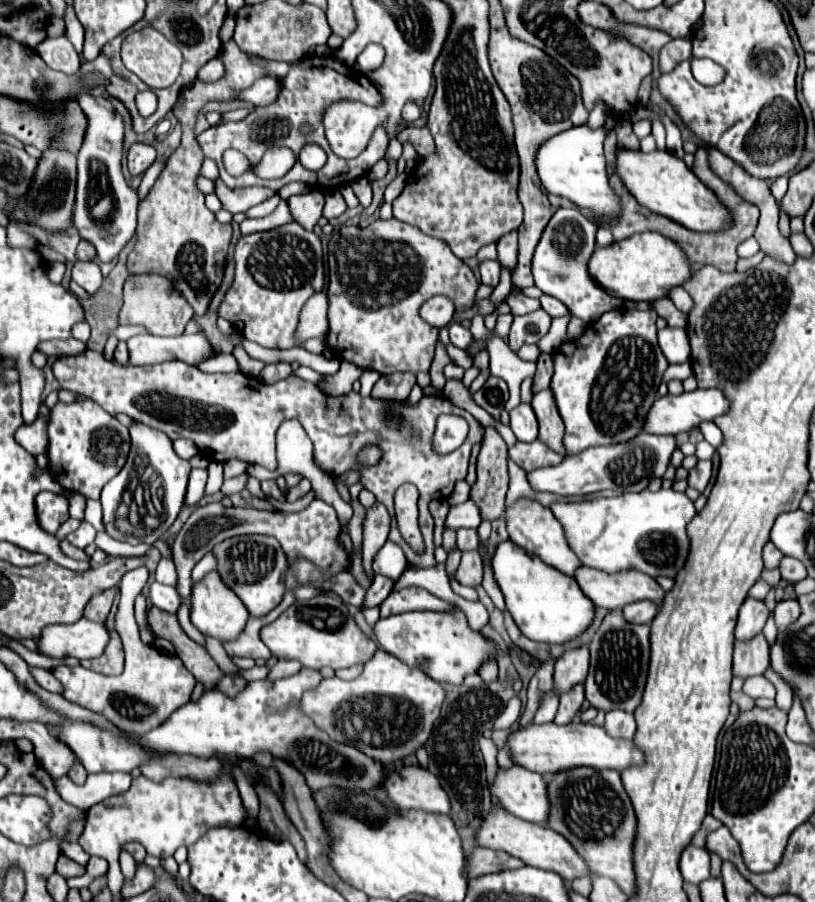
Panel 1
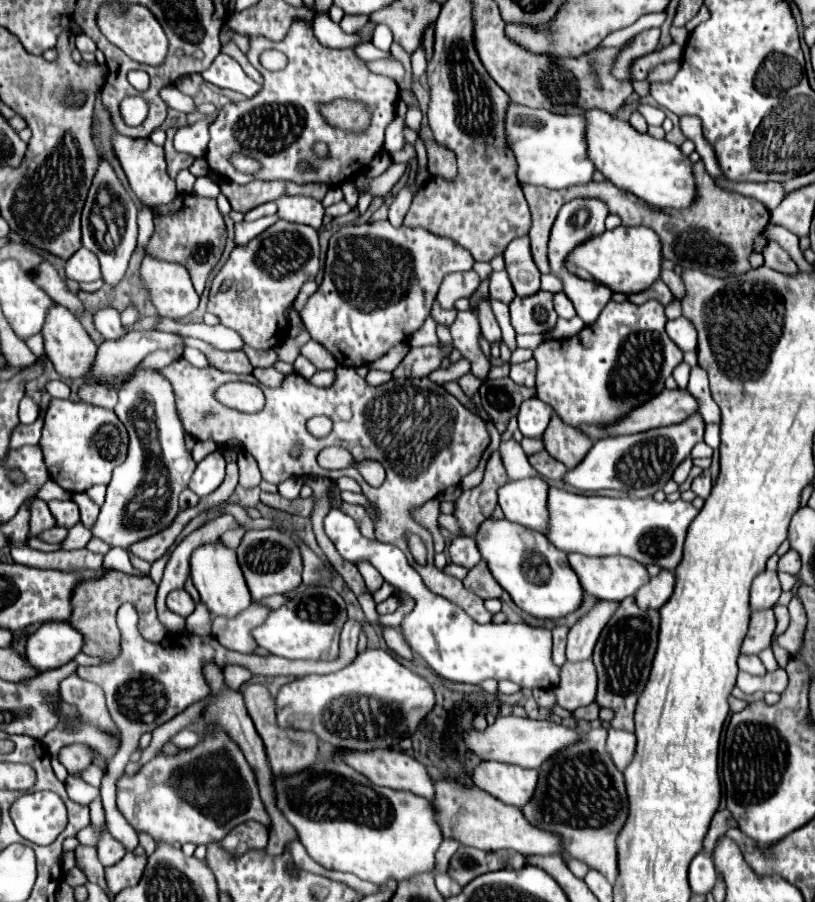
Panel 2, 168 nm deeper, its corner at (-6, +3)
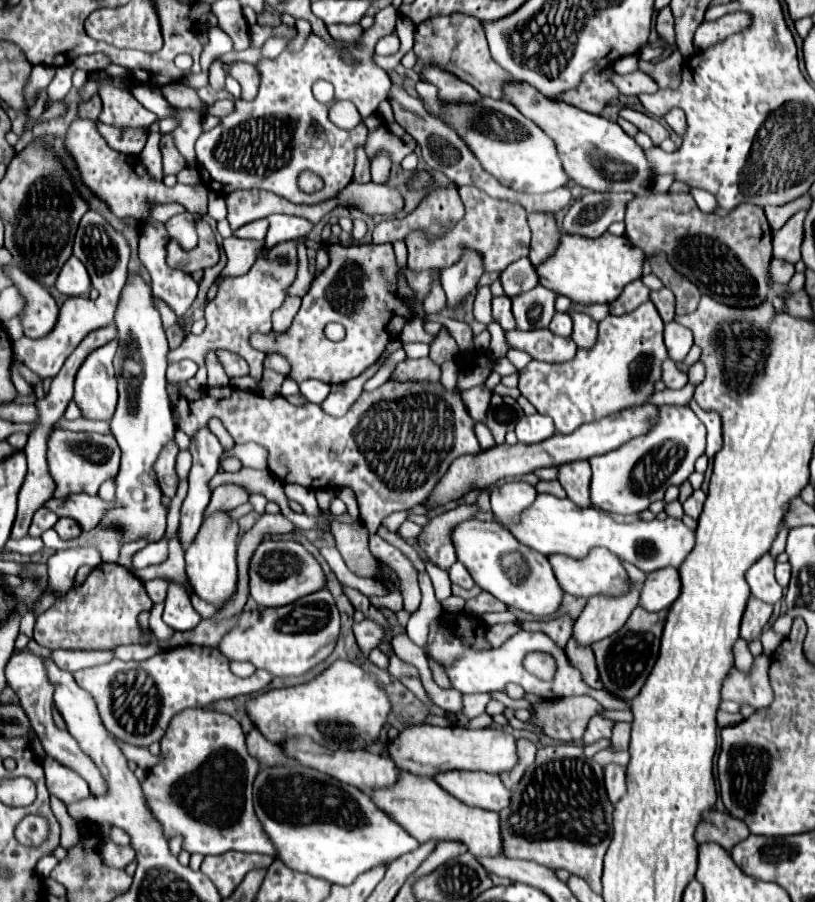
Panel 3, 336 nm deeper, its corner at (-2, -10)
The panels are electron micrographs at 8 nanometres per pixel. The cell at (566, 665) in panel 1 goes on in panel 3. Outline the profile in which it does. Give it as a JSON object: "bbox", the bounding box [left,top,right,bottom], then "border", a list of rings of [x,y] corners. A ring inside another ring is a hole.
{"bbox":[574,581,640,645],"border":[[[630,581],[628,593],[622,593],[618,597],[606,597],[606,595],[596,595],[590,597],[582,615],[574,623],[574,637],[582,645],[592,645],[604,637],[610,637],[612,633],[618,633],[634,607],[638,605],[640,591]]]}

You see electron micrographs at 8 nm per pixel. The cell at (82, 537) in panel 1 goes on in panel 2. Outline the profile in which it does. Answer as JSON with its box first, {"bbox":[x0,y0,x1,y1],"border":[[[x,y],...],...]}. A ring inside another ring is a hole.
{"bbox":[72,494,98,528],"border":[[[74,494],[72,500],[80,506],[80,516],[82,516],[82,524],[86,528],[92,528],[96,524],[96,514],[98,514],[98,506],[86,496],[86,494]]]}

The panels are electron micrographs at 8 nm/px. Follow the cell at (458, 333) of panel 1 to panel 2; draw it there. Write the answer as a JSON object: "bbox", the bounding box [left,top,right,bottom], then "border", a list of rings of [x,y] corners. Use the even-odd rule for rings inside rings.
{"bbox":[450,310,490,380],"border":[[[470,310],[458,312],[454,324],[450,326],[450,334],[454,340],[454,348],[458,348],[462,352],[462,356],[466,360],[470,360],[472,374],[484,380],[490,370],[490,362],[484,358],[480,344],[478,344],[478,340],[480,340],[478,318]]]}

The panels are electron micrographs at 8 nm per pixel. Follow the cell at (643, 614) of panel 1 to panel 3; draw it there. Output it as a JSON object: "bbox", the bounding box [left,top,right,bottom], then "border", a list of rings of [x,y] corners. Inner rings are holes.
{"bbox":[640,569,682,611],"border":[[[660,569],[656,573],[648,573],[644,587],[640,591],[640,607],[648,611],[660,611],[670,607],[682,589],[678,569]]]}

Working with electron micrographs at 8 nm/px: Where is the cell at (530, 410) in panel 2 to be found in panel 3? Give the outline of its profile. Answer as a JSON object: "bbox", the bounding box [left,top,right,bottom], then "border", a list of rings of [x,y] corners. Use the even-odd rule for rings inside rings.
{"bbox":[516,413,556,443],"border":[[[540,413],[530,415],[530,417],[524,415],[516,425],[516,435],[520,443],[540,443],[554,433],[556,433],[554,421]]]}

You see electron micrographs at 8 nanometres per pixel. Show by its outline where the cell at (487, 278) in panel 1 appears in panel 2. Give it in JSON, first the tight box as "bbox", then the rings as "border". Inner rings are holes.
{"bbox":[490,270,514,304],"border":[[[500,270],[500,272],[492,272],[490,274],[490,298],[496,298],[496,300],[502,300],[506,304],[510,304],[514,300],[514,288],[512,288],[512,282],[508,278],[508,272],[506,270]]]}

